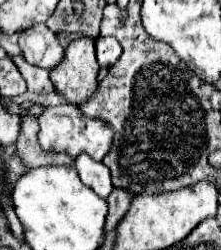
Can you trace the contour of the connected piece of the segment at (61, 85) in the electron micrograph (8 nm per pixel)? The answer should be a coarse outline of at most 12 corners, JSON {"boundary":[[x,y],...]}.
{"boundary":[[78,37],[50,69],[56,91],[80,105],[96,91],[94,39]]}

